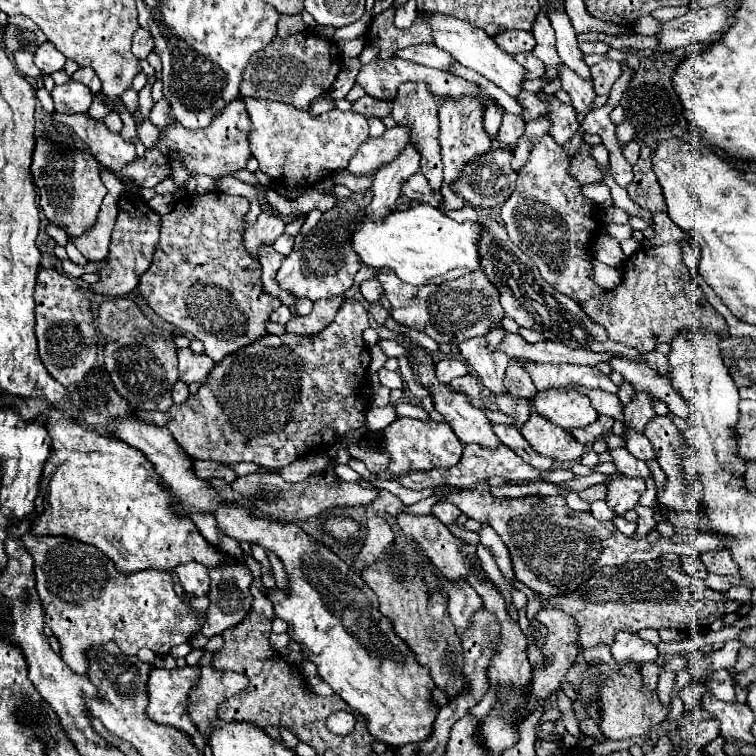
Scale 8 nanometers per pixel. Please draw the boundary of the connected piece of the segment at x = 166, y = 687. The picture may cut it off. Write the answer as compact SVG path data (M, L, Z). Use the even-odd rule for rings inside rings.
M194 665L194 667L184 667L184 669L172 669L172 671L166 671L166 669L154 669L150 673L150 679L148 679L148 695L150 695L150 703L146 707L146 713L150 719L158 721L158 723L166 723L166 725L174 725L186 733L192 735L194 739L194 745L200 750L204 750L205 739L204 736L197 730L196 725L190 719L188 715L188 691L192 691L192 687L196 685L196 679L200 679L200 667Z

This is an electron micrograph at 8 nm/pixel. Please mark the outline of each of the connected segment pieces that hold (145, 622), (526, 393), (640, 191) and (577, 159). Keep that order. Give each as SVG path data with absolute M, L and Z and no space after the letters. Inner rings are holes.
M38 537L38 549L30 549L30 547L26 547L28 551L30 551L30 555L34 557L34 575L36 575L36 591L38 591L38 595L40 595L40 601L42 601L42 607L44 607L44 615L46 615L46 625L52 629L52 633L58 637L58 641L60 641L60 647L62 647L62 651L60 651L60 657L62 657L62 661L76 673L76 675L84 675L84 677L88 677L88 647L94 647L94 645L104 645L104 643L110 643L110 641L114 641L124 653L128 653L128 655L136 655L138 653L138 649L142 649L142 647L148 647L148 649L152 649L156 655L166 655L174 645L180 645L180 643L184 643L184 641L188 641L200 627L202 627L202 623L204 623L204 613L192 613L184 603L182 603L182 599L174 593L174 583L172 583L172 577L170 577L170 573L164 573L164 571L154 571L154 569L146 569L146 571L138 571L138 573L132 573L132 575L124 575L124 573L118 573L116 569L114 569L114 563L102 553L102 551L98 551L96 547L92 547L92 545L86 545L86 543L80 543L80 541L76 541L76 539L68 539L68 537Z
M514 363L508 365L503 383L509 393L517 398L531 398L537 391L528 373Z
M638 141L642 151L640 151L640 159L634 165L634 179L632 183L626 187L630 197L644 209L656 213L656 211L666 211L666 203L664 203L664 195L660 191L658 179L652 171L652 149L648 145L642 145L644 141Z
M582 143L582 151L574 155L572 167L570 167L570 175L574 175L582 185L602 181L602 171L600 171L598 163L590 157L588 149L590 149L590 145Z

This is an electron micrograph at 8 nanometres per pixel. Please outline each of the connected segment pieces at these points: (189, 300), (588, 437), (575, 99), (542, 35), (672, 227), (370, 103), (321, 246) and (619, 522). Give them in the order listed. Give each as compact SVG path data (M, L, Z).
M212 191L206 195L186 195L176 201L174 209L162 217L160 241L154 251L150 269L140 277L140 293L148 299L148 305L166 321L174 323L178 329L192 333L204 343L204 353L216 363L226 355L248 347L256 339L262 339L270 313L282 303L280 299L268 295L260 283L260 265L244 247L244 223L242 217L248 213L248 203L244 197L232 197L222 191Z
M600 415L600 419L584 429L570 429L570 433L580 441L580 443L594 443L596 439L604 437L614 425L614 419L612 417L606 417L606 415Z
M560 65L558 67L558 77L562 79L562 89L568 91L568 95L572 97L572 107L576 109L578 113L578 119L582 121L594 107L594 97L596 93L592 91L592 83L580 79L570 67L566 65Z
M538 13L534 27L532 27L532 35L536 39L536 47L532 49L532 53L544 61L546 65L546 75L548 79L556 77L556 65L562 63L558 51L556 51L556 37L554 37L554 29L550 27L550 21L546 17L546 13Z
M656 213L654 215L654 239L646 241L644 245L664 245L664 243L674 243L674 241L680 241L686 237L684 231L680 231L680 227L676 227L676 223L672 223L672 219L668 219L666 213Z
M364 95L360 99L356 99L352 103L352 111L364 115L366 119L370 117L378 117L378 119L384 119L386 115L390 115L390 103L388 101L380 101L380 99L374 99L370 95Z
M350 197L324 211L320 223L314 229L310 229L308 233L298 233L294 239L294 251L284 259L278 271L280 287L290 291L298 299L308 297L312 301L344 295L352 287L354 275L362 267L352 247L348 247L348 227L352 227L352 219L356 219L356 215L364 215L364 211Z
M616 516L613 519L614 525L616 525L617 529L625 534L628 537L631 537L631 535L636 531L637 529L637 523L630 522L624 519L622 516Z

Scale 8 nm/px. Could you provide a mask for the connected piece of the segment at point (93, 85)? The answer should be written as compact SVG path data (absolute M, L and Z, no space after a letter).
M80 67L80 69L72 75L72 79L84 83L86 87L90 87L92 93L98 93L98 91L100 91L100 79L98 79L98 75L94 73L94 69L90 69L90 67Z

